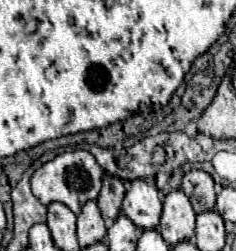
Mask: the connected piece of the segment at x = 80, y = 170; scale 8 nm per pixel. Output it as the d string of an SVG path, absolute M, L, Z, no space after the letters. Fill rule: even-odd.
M70 150L70 152L62 152L56 158L48 160L46 164L42 164L38 170L34 170L32 178L30 178L30 186L34 196L42 202L42 204L50 204L50 202L62 202L66 204L74 214L80 212L82 204L86 200L96 200L98 192L100 192L100 184L102 184L102 168L98 166L98 162L94 160L94 156L86 150Z

